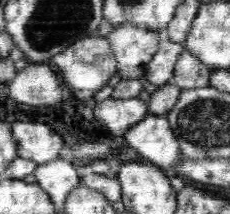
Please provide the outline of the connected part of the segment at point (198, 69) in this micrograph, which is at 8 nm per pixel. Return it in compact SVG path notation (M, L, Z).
M185 51L175 65L171 83L182 91L205 88L211 86L211 75L213 75L212 68L207 67L192 53Z

